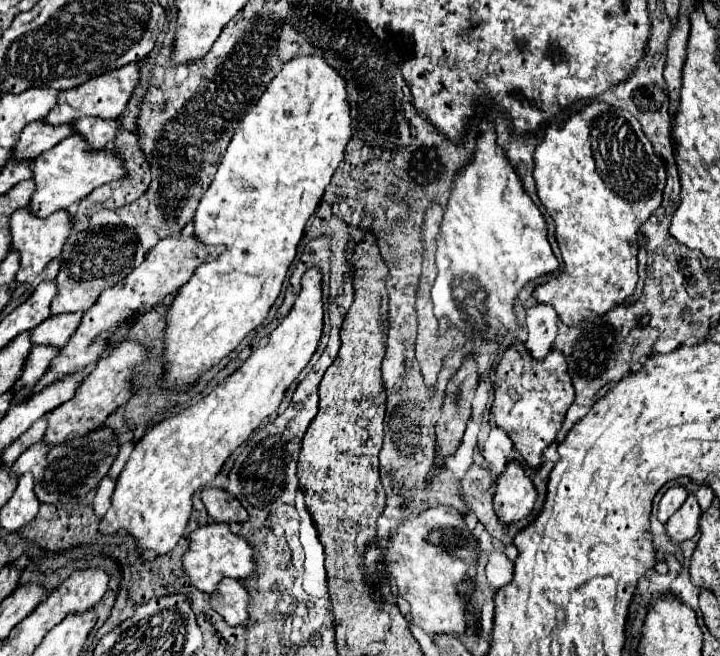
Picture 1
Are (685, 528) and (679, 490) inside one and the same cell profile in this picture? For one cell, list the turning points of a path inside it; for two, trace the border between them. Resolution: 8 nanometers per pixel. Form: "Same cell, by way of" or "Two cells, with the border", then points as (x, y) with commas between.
Two cells, with the border (665, 524), (668, 523), (674, 513), (680, 510), (680, 507), (682, 507), (689, 495)

